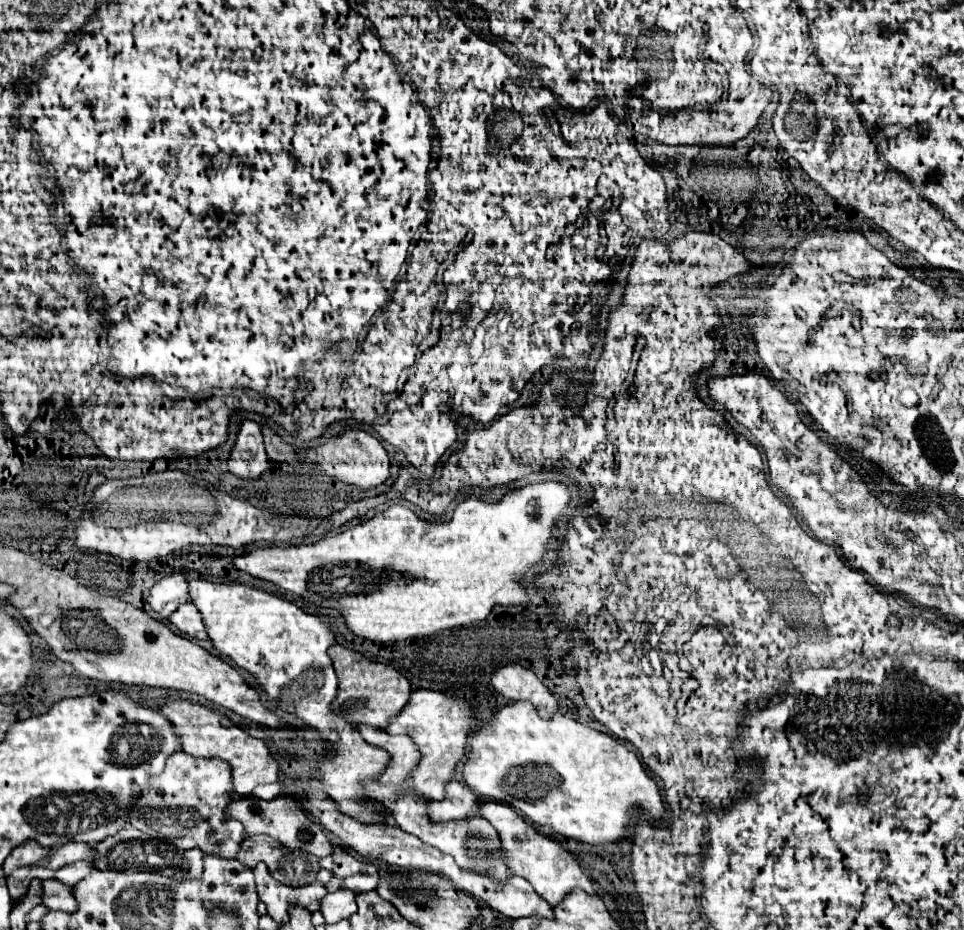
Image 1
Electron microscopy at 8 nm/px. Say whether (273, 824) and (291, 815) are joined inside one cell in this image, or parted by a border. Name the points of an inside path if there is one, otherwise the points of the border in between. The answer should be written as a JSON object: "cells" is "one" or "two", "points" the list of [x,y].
{"cells":"one","points":[[282,819]]}

